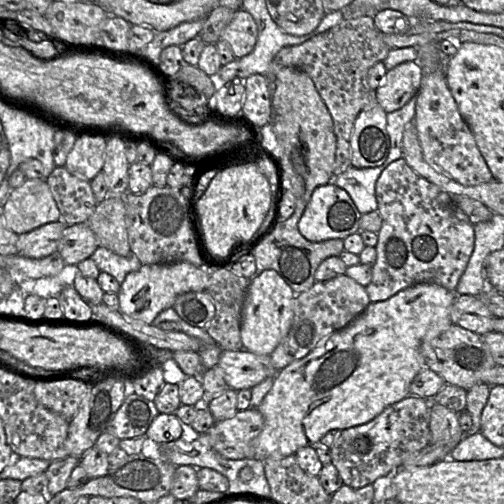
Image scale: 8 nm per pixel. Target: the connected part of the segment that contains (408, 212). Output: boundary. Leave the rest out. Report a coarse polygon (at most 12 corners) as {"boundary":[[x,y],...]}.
{"boundary":[[404,158],[378,178],[370,302],[455,292],[474,224]]}

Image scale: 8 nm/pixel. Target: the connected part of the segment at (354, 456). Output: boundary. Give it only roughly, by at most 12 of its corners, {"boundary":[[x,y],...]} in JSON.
{"boundary":[[409,394],[339,432],[332,464],[362,488],[430,443],[430,407]]}

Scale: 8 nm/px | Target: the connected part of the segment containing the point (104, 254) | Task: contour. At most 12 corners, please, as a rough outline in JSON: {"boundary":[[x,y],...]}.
{"boundary":[[99,246],[90,257],[121,284],[143,264],[134,253],[120,256]]}

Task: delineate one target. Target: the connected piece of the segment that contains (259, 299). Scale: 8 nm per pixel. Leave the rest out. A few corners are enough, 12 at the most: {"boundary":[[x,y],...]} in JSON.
{"boundary":[[275,270],[250,279],[243,348],[271,355],[294,318],[295,293]]}

